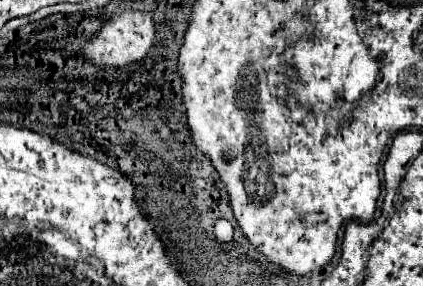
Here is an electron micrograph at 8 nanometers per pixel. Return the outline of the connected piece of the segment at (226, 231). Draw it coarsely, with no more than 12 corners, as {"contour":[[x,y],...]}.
{"contour":[[218,220],[214,226],[216,238],[222,242],[232,240],[232,224]]}

